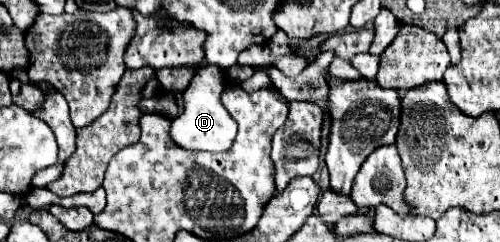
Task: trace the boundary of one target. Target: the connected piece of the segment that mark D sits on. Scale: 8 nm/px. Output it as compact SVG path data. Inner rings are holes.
M205 66L195 74L191 84L183 90L185 112L171 122L169 134L177 146L181 146L183 150L207 150L207 152L225 152L231 148L237 134L237 122L221 104L221 92L223 92L223 70L219 66Z

